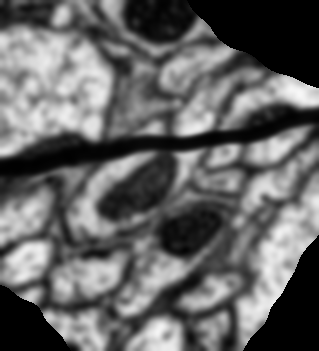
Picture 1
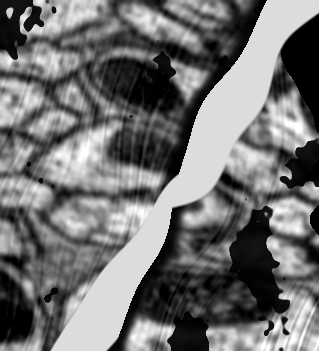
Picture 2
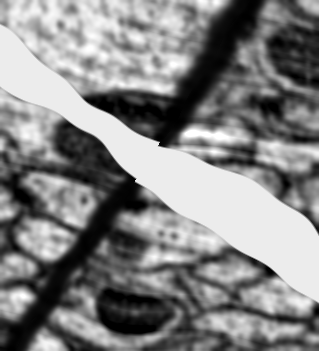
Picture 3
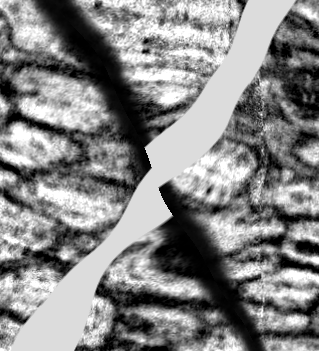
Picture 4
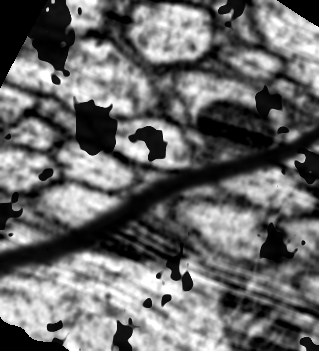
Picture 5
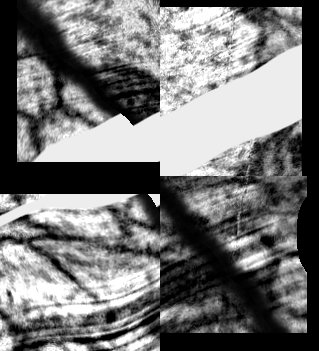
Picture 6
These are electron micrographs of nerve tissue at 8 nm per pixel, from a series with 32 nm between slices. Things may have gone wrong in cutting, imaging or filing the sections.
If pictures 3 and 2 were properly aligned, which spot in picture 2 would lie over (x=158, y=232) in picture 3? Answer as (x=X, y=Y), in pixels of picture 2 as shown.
(x=106, y=162)

